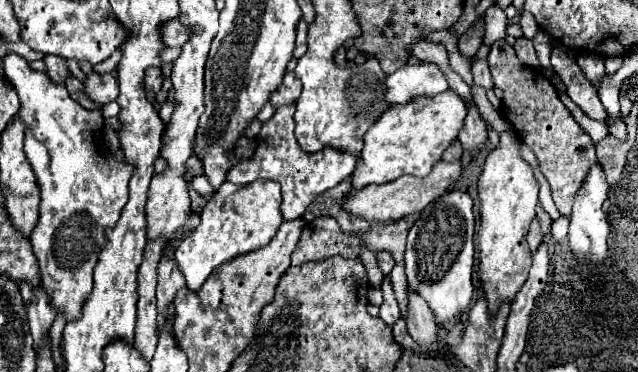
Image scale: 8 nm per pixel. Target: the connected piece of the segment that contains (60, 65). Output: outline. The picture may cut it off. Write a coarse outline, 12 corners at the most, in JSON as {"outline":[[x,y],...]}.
{"outline":[[46,56],[46,74],[62,84],[68,66],[60,56]]}

